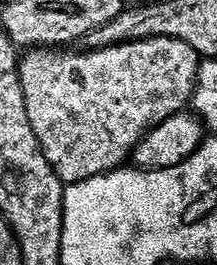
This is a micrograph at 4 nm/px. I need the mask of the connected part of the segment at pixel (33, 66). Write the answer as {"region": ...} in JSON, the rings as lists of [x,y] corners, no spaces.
{"region":[[[140,39],[135,43],[117,43],[114,47],[95,47],[86,51],[70,51],[74,49],[30,49],[21,56],[21,76],[23,81],[24,97],[27,98],[28,118],[35,130],[43,153],[54,166],[56,174],[63,183],[79,183],[85,179],[91,179],[97,175],[106,175],[110,171],[117,171],[122,163],[131,158],[138,144],[154,127],[160,125],[168,117],[177,115],[187,110],[188,104],[193,100],[194,89],[198,85],[198,71],[200,68],[200,56],[184,41],[175,39]]]}

